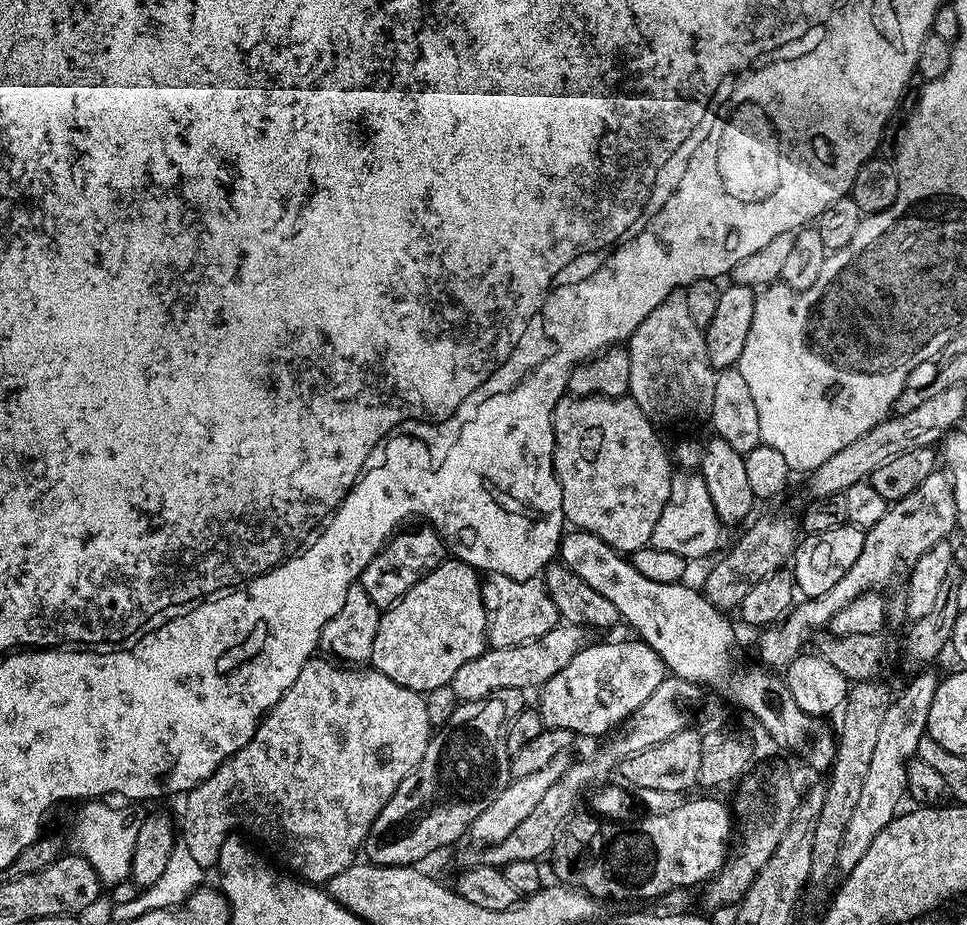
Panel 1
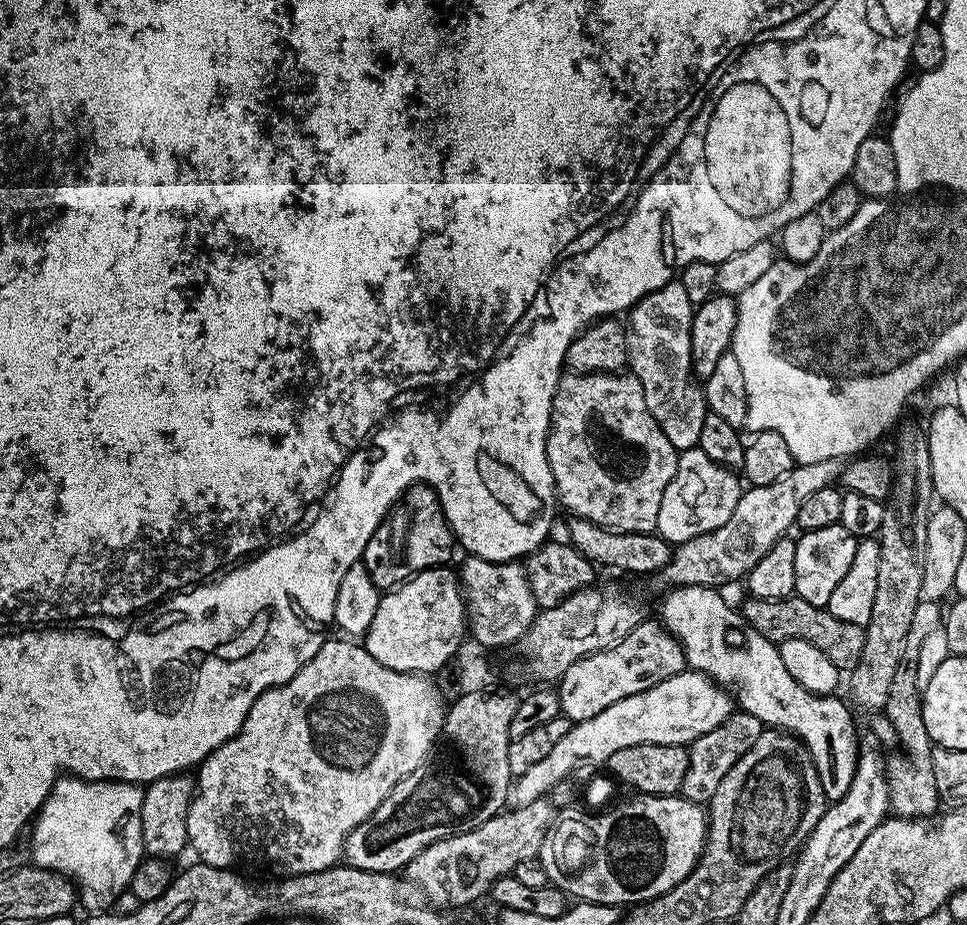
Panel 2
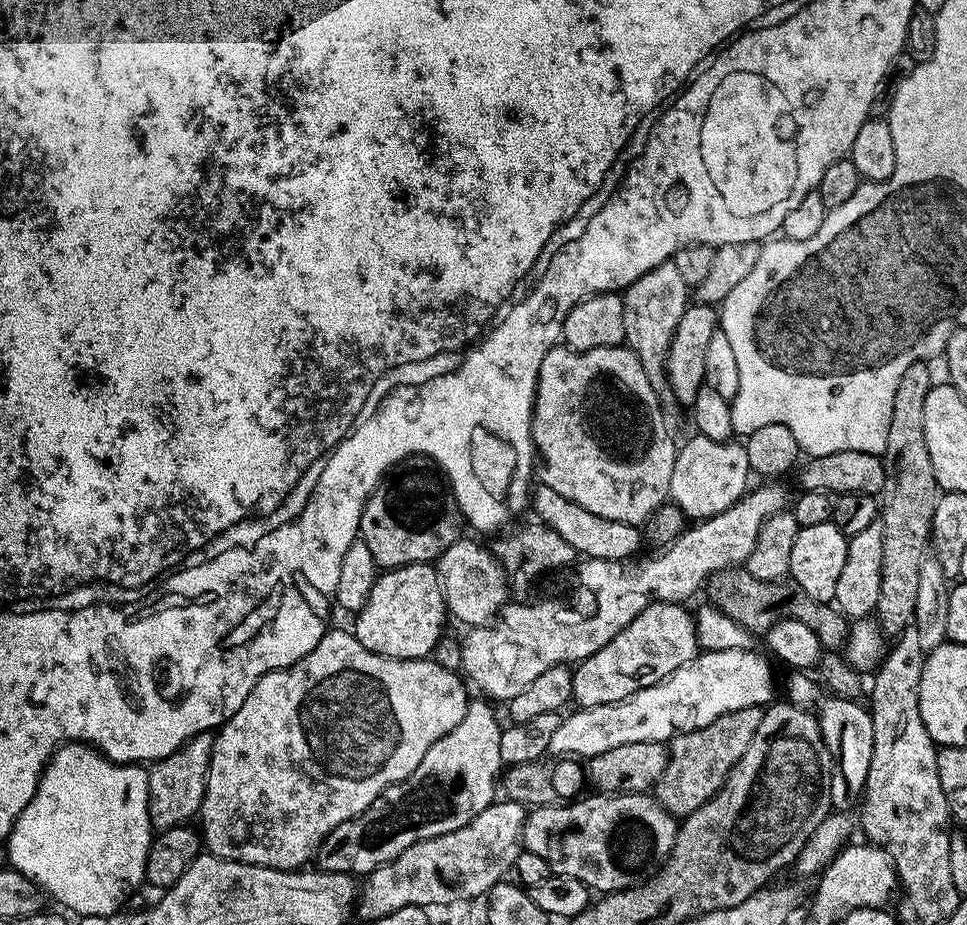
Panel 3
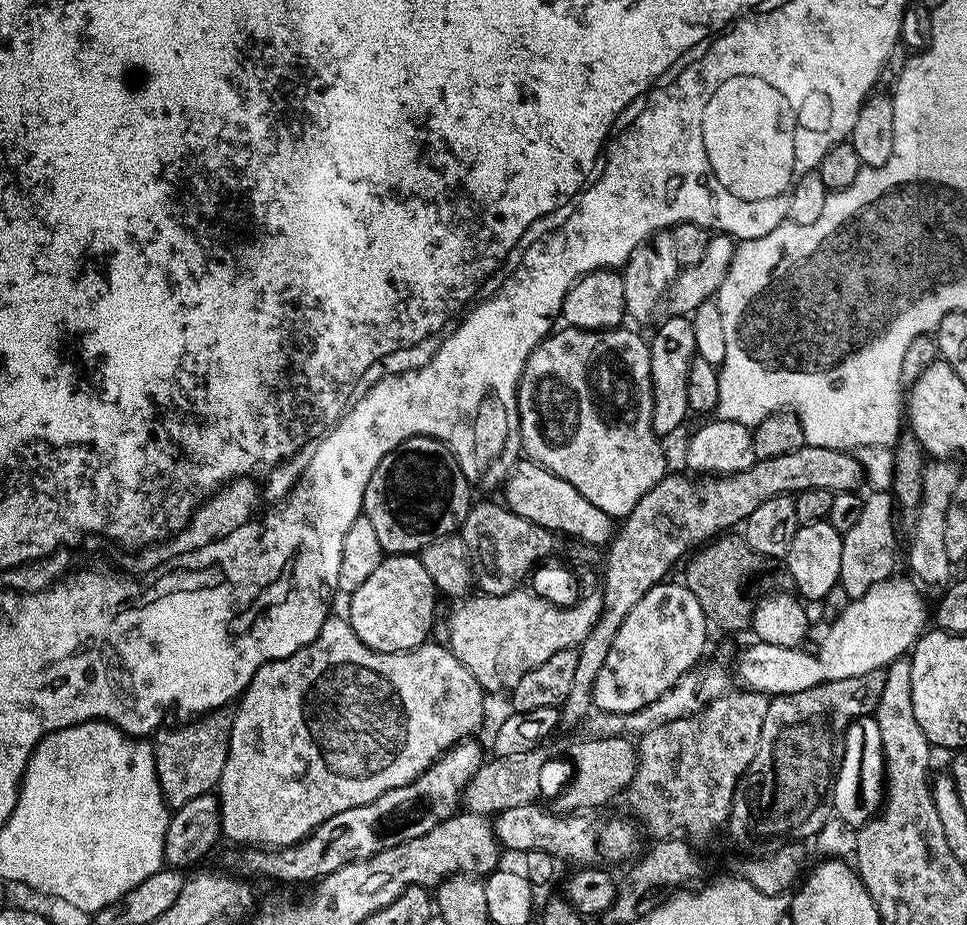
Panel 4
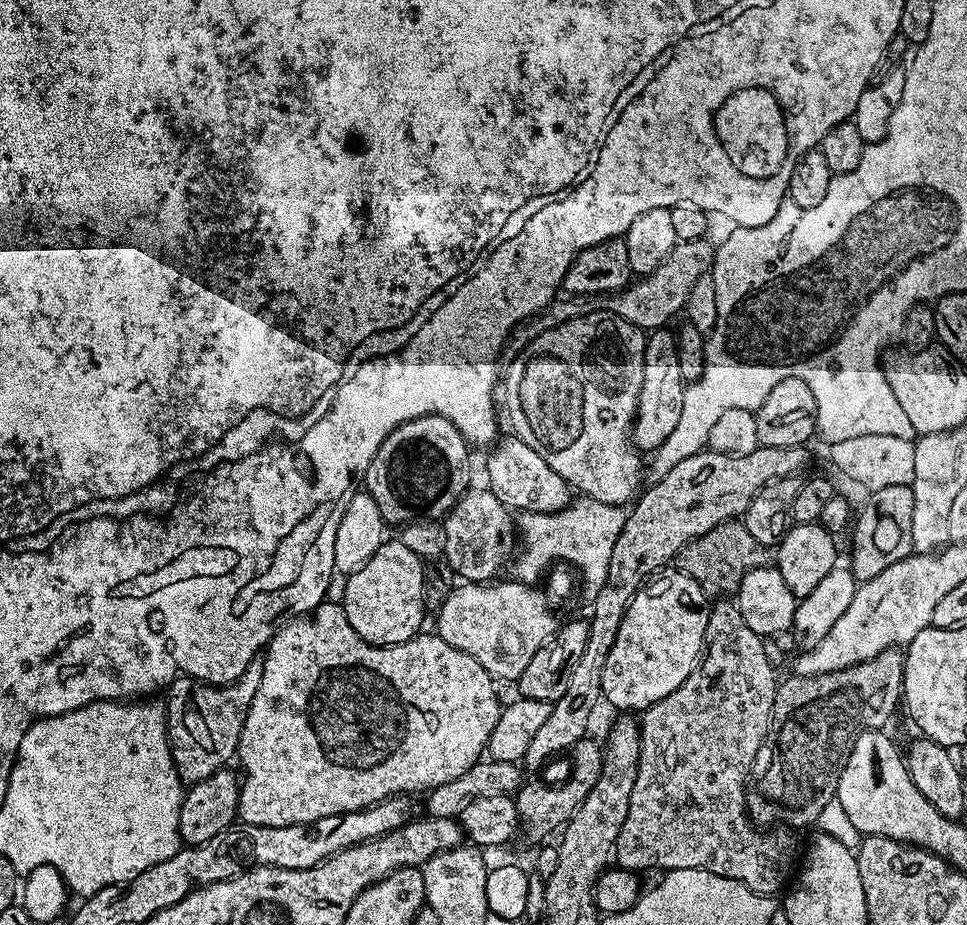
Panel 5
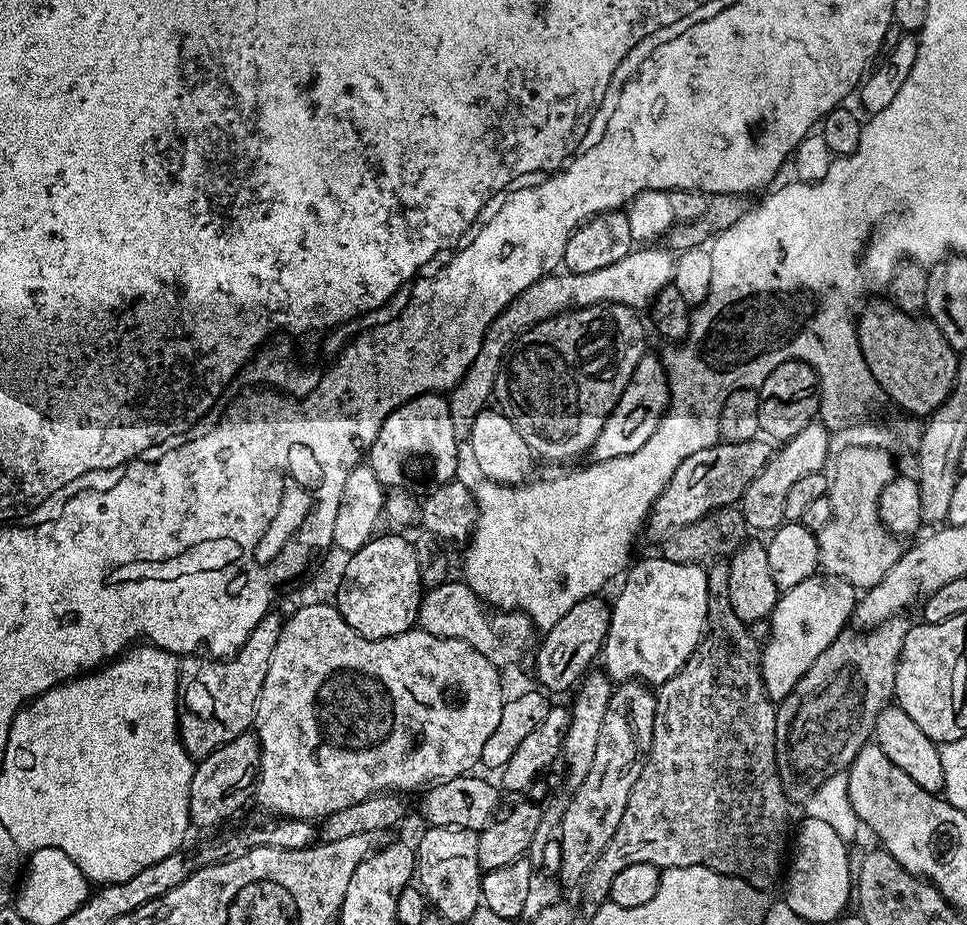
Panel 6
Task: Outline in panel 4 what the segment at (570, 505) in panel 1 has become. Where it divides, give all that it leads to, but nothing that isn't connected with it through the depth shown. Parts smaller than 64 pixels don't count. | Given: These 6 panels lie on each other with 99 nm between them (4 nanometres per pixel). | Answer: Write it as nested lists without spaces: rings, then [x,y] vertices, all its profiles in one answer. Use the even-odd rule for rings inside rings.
[[[564,326],[553,331],[552,335],[547,336],[530,354],[530,358],[522,370],[522,378],[516,391],[518,414],[520,415],[520,447],[523,455],[534,463],[541,464],[546,470],[558,474],[558,478],[570,482],[570,486],[574,486],[574,490],[578,490],[578,494],[582,494],[582,498],[590,498],[590,502],[594,502],[594,506],[598,506],[598,510],[602,510],[613,518],[629,516],[638,506],[638,502],[642,502],[642,496],[650,490],[654,490],[654,486],[658,486],[660,479],[669,471],[668,460],[664,457],[664,448],[660,445],[663,444],[661,437],[656,435],[652,425],[654,422],[654,394],[652,393],[650,344],[645,337],[643,340],[638,333],[631,332],[630,329],[624,327],[593,330]]]

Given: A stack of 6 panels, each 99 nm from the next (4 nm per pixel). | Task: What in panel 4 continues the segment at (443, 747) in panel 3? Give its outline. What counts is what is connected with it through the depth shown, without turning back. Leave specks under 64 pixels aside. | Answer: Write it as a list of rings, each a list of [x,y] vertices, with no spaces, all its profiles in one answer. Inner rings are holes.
[[[469,738],[449,748],[443,756],[436,759],[425,772],[414,778],[406,786],[398,786],[394,790],[386,790],[374,802],[366,802],[362,806],[354,806],[350,810],[342,810],[342,814],[334,814],[334,818],[326,818],[304,840],[285,848],[261,848],[259,846],[236,846],[228,856],[227,867],[231,875],[241,878],[265,876],[268,880],[281,880],[284,884],[308,884],[333,874],[347,863],[358,862],[370,858],[374,854],[382,854],[382,850],[390,850],[390,846],[402,846],[402,842],[410,842],[410,838],[422,838],[422,834],[430,834],[438,822],[446,822],[446,818],[456,815],[461,807],[461,796],[464,788],[474,778],[486,754],[475,744],[475,739]]]

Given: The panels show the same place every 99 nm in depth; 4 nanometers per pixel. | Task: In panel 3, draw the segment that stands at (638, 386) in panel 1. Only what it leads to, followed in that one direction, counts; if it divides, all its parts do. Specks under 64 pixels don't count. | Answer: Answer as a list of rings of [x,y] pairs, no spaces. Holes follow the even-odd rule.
[[[670,259],[662,266],[642,274],[642,278],[638,278],[628,288],[623,289],[622,295],[624,297],[627,347],[631,348],[638,362],[642,362],[650,378],[650,386],[654,386],[654,394],[660,400],[661,408],[665,413],[672,414],[672,411],[677,411],[678,405],[676,399],[672,397],[664,364],[668,361],[668,347],[674,330],[689,306],[690,290],[686,286],[686,281],[678,274],[675,259]]]

